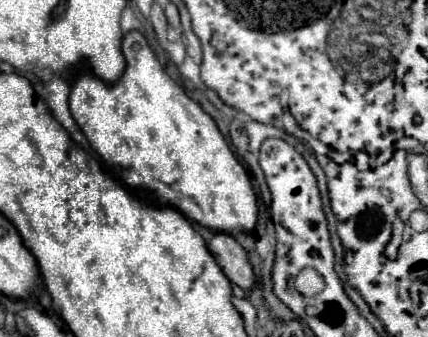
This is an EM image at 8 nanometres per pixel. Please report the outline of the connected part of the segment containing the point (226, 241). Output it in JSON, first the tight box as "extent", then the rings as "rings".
{"extent":[209,233,257,293],"rings":[[[215,233],[209,243],[209,251],[213,253],[215,261],[219,263],[219,267],[223,269],[231,283],[239,285],[247,293],[257,285],[245,249],[231,235]]]}

